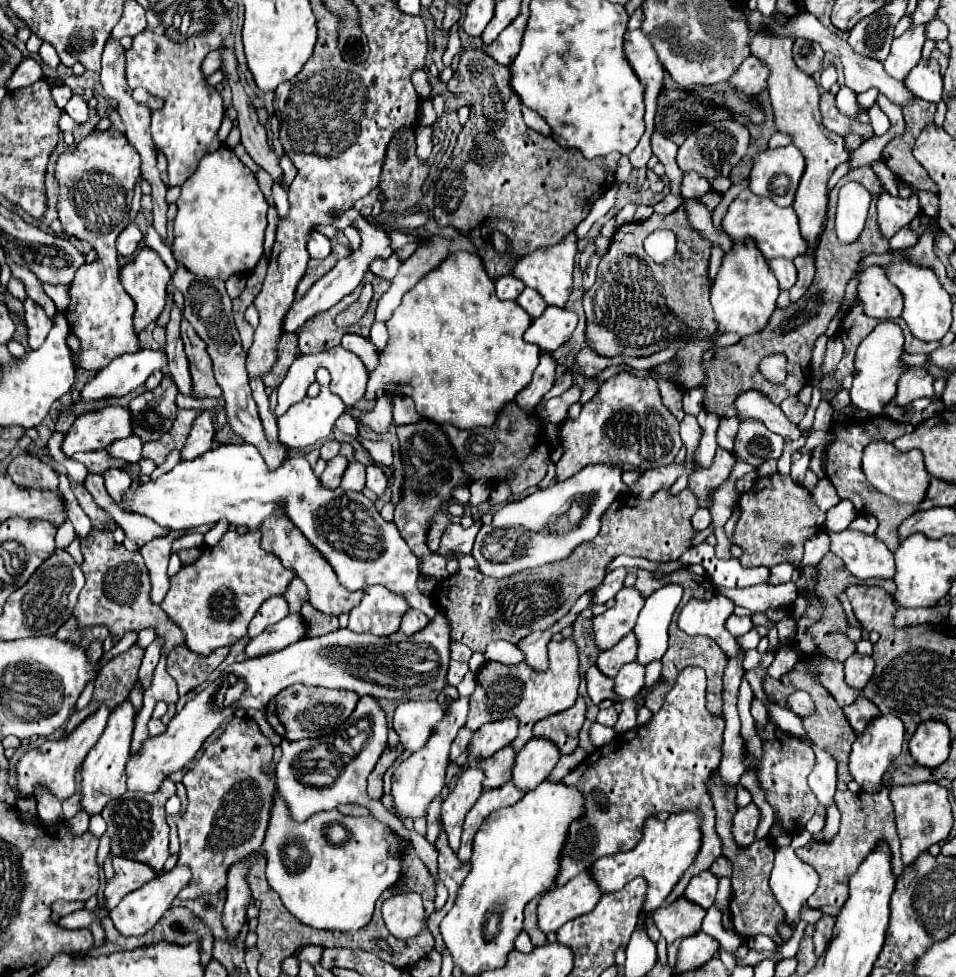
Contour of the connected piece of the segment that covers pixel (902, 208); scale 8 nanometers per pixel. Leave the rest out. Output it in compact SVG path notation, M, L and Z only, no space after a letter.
M886 189L878 195L878 227L884 239L892 239L902 227L906 227L914 215L921 211L919 199L913 194L910 199L892 197Z

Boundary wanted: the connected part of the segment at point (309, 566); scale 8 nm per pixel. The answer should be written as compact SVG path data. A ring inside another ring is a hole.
M270 517L270 521L262 523L262 547L274 555L278 555L282 559L282 565L290 571L296 573L296 577L300 577L306 587L308 587L308 595L310 595L310 603L312 607L316 607L318 611L322 611L324 615L334 615L340 617L342 613L350 613L362 599L364 589L360 591L348 591L344 589L338 579L334 577L334 571L330 569L328 561L318 553L318 549L314 549L306 537L302 537L300 529L292 525L292 521L286 521L286 517Z

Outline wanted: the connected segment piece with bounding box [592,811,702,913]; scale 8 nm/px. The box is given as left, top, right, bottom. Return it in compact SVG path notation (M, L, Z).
M700 811L670 813L670 817L666 821L650 817L650 819L646 819L644 835L642 835L640 843L632 851L598 859L596 865L592 865L592 875L598 881L602 893L620 891L634 877L644 877L648 881L644 911L652 913L666 901L672 887L680 881L684 871L694 863L694 857L698 855L700 847L702 847L702 815L700 815Z

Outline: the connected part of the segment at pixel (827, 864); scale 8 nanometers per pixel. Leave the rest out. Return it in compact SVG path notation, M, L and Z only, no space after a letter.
M882 783L880 791L876 793L866 793L866 791L838 791L836 793L836 807L842 813L842 823L840 823L840 833L830 841L830 843L816 843L810 841L804 847L796 849L796 855L812 865L816 869L816 873L820 875L820 883L816 893L810 897L808 905L818 909L824 905L834 905L834 907L842 907L846 897L848 897L848 881L850 877L856 873L858 865L862 863L862 859L874 849L874 843L880 839L886 839L890 843L890 849L894 853L892 857L892 865L894 865L894 873L900 875L904 869L904 863L900 861L900 839L898 839L898 831L896 831L896 821L894 821L894 807L892 801L888 797L890 789L888 785Z

